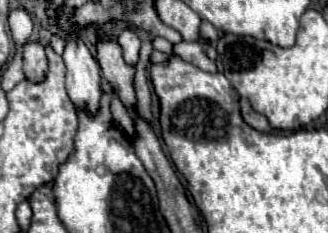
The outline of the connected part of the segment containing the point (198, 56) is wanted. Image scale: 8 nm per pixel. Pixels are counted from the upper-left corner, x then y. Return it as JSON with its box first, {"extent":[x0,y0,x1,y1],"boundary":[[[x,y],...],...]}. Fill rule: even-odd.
{"extent":[174,42,216,72],"boundary":[[[180,42],[180,44],[174,46],[174,54],[178,54],[178,56],[180,56],[182,60],[186,60],[186,62],[198,66],[200,70],[216,72],[214,60],[210,60],[210,58],[204,54],[200,42]]]}

